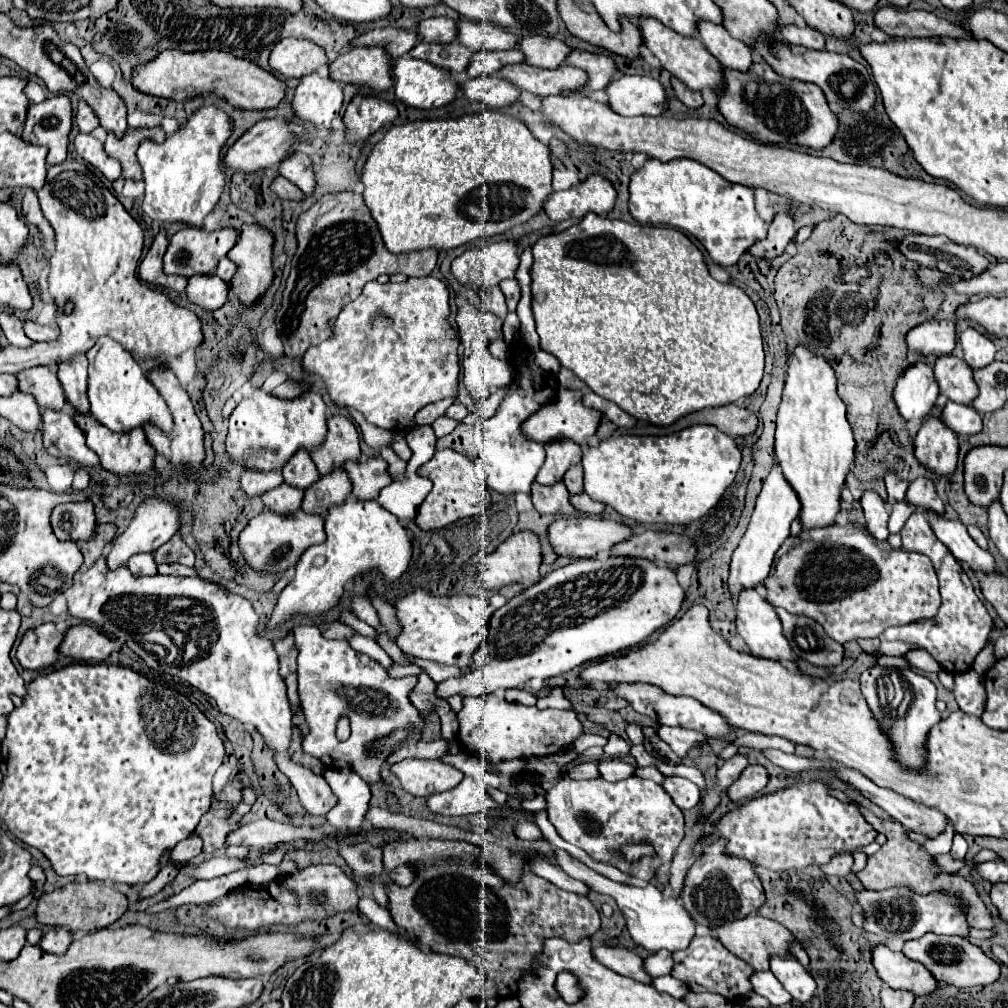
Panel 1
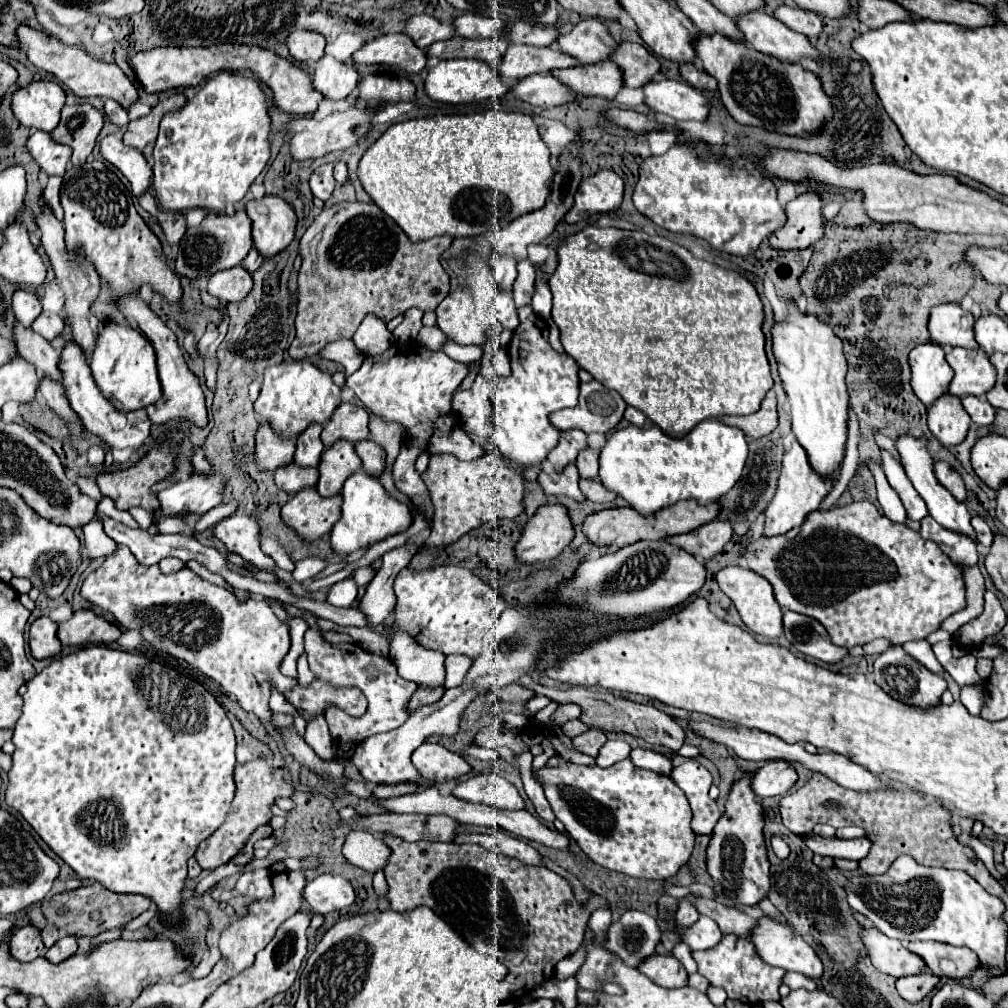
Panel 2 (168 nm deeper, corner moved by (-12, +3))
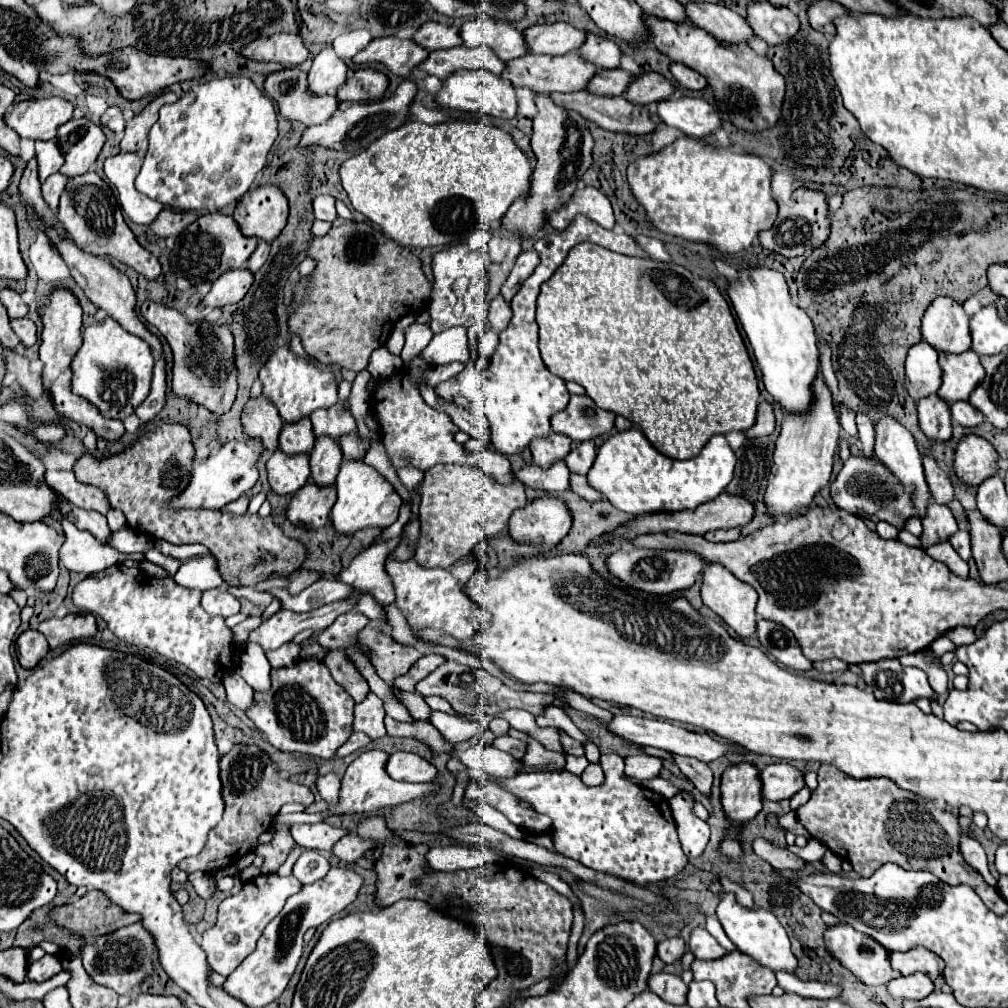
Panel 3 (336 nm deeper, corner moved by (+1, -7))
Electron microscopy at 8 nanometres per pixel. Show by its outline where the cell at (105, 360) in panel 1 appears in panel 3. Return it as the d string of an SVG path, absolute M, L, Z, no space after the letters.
M105 317L81 331L83 345L71 363L71 391L93 403L103 417L123 419L131 415L149 395L153 377L153 353L149 343L127 333L115 319Z

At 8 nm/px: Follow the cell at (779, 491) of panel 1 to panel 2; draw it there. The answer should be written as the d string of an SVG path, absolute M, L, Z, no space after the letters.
M794 441L790 451L782 459L782 469L780 469L780 477L778 477L776 495L772 497L770 505L764 511L764 515L766 515L764 537L784 535L786 531L790 531L794 527L800 527L804 523L804 517L818 509L818 505L830 493L830 489L832 489L832 481L824 481L822 477L816 477L816 473L812 473L804 449Z

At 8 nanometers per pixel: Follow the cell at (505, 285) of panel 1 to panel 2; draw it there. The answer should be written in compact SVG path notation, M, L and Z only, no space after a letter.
M520 261L518 263L518 277L514 283L514 303L516 307L524 307L530 303L534 293L534 263Z

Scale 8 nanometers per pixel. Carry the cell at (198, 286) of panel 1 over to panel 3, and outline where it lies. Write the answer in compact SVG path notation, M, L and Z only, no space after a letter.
M249 269L227 271L227 275L221 275L213 283L213 287L207 293L207 297L203 299L203 303L209 309L237 303L237 301L241 301L247 295L251 285L253 285L253 273Z

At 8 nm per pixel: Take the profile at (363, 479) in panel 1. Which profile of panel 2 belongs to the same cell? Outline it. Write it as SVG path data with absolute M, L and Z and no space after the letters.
M360 441L360 445L356 445L356 455L362 459L362 467L368 475L372 477L382 477L382 473L386 471L386 451L376 445L374 441Z

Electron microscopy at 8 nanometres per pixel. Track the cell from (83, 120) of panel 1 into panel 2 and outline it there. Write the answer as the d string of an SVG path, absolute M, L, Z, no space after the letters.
M106 99L106 103L104 103L104 113L106 113L106 117L108 117L114 125L118 125L118 127L126 127L126 125L128 125L128 113L126 113L126 109L120 107L116 101Z

